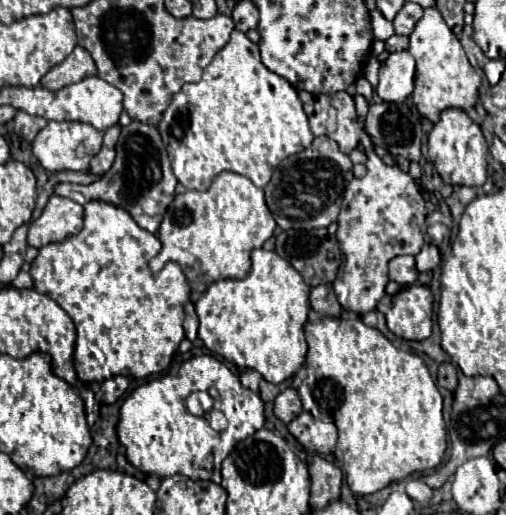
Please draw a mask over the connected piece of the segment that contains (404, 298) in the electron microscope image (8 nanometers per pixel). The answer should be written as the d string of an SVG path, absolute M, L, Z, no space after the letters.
M424 284L404 286L386 312L388 328L404 340L426 340L432 334L432 292Z

